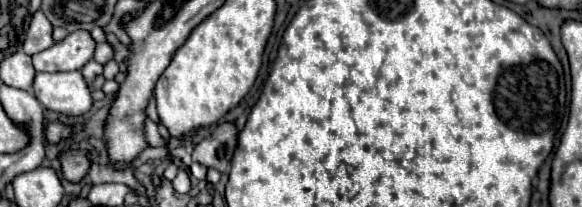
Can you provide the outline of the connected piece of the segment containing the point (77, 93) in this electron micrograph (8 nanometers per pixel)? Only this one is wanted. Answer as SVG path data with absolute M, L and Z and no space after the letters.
M36 72L34 94L38 102L60 116L82 116L92 108L92 94L84 76L76 72Z

